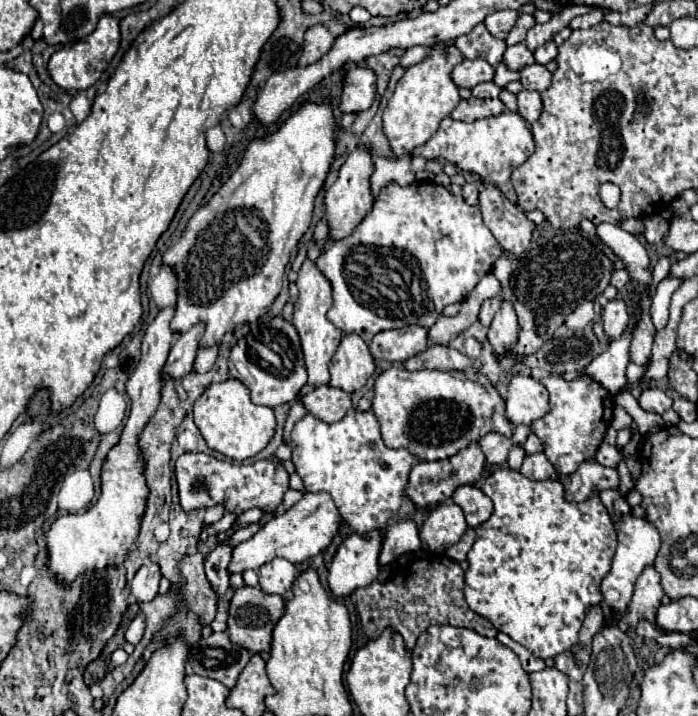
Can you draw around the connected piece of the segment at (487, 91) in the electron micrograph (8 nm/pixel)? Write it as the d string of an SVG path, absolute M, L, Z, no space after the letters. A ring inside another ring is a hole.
M493 81L479 83L477 87L473 87L473 97L481 97L481 99L485 99L485 97L499 97L499 93L501 93L501 89Z

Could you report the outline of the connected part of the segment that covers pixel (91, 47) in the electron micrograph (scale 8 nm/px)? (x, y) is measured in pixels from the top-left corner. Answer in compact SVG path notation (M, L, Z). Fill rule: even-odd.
M103 15L95 31L87 39L55 51L49 59L47 69L51 79L65 91L83 91L83 89L89 89L103 75L103 71L109 67L111 59L115 57L117 49L119 49L119 21L111 15Z

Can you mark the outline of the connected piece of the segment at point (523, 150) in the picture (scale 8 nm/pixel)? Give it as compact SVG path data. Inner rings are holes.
M501 113L497 117L477 119L473 123L455 121L451 117L445 117L437 129L437 133L421 147L413 151L413 155L419 155L423 159L445 159L459 169L467 173L475 173L481 177L483 183L495 185L501 189L501 193L509 195L513 203L517 203L517 195L511 185L511 171L527 161L527 157L535 151L533 135L527 129L525 119L519 113Z

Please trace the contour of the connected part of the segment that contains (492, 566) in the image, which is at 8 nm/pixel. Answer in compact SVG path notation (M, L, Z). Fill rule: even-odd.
M497 469L495 473L491 473L483 485L485 495L491 497L493 501L493 513L491 517L481 523L475 531L477 531L477 541L471 547L467 561L469 561L469 569L465 571L465 601L469 605L471 611L475 611L477 615L489 619L499 631L507 633L513 641L521 643L523 647L527 647L535 657L539 659L547 659L547 657L555 657L563 651L567 651L569 647L573 647L579 639L579 629L583 625L583 619L589 611L589 607L597 605L601 601L601 581L603 577L609 573L611 567L611 559L613 559L613 551L617 549L617 533L613 529L611 517L607 513L607 509L603 507L599 495L583 501L583 503L569 503L563 499L563 485L557 479L549 479L549 481L531 481L525 475L517 473L517 471L509 471L509 469Z

